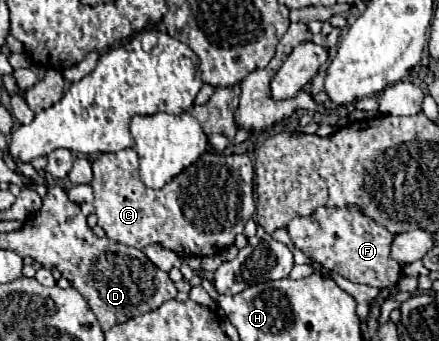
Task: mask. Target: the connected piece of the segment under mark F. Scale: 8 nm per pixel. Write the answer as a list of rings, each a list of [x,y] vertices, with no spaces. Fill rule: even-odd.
[[[320,207],[316,213],[312,213],[312,217],[292,219],[292,223],[288,225],[288,233],[294,245],[306,253],[306,257],[320,261],[326,269],[340,273],[352,283],[364,283],[384,289],[400,279],[402,267],[390,257],[390,245],[394,235],[386,229],[380,229],[380,225],[364,217],[356,207]]]

